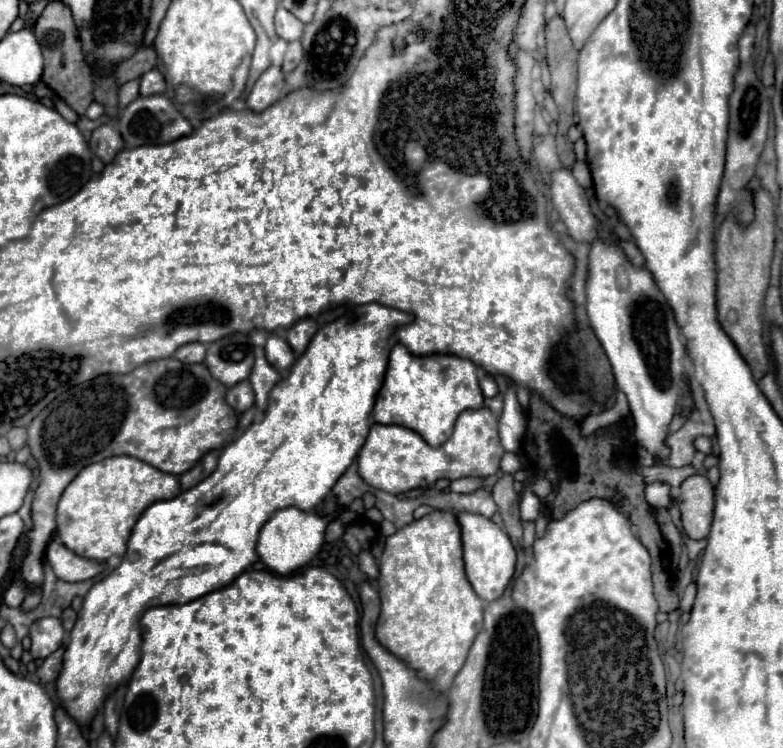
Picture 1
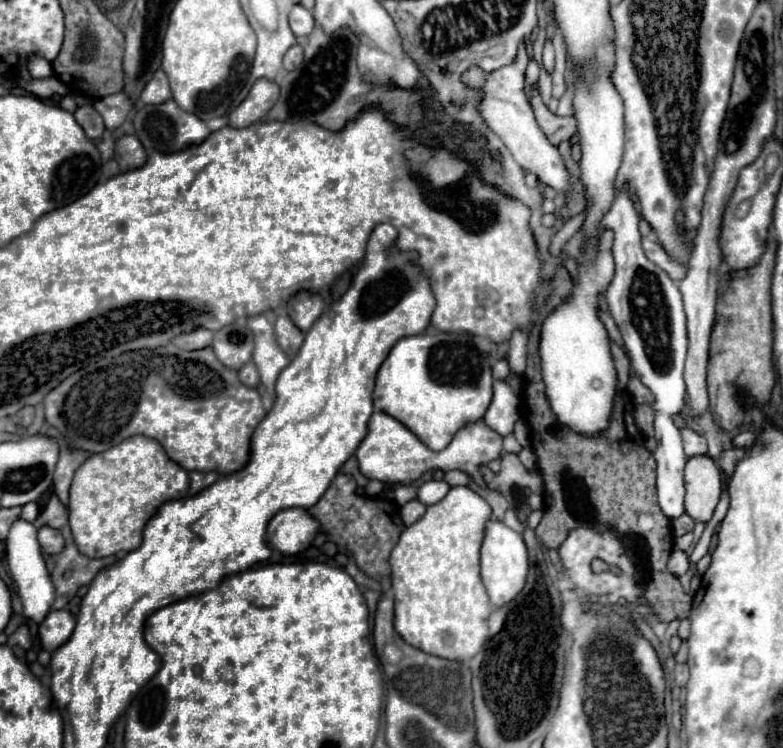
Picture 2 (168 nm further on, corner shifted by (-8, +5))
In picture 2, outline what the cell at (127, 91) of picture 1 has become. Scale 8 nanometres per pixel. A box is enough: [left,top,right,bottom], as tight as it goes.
[93,93,133,131]

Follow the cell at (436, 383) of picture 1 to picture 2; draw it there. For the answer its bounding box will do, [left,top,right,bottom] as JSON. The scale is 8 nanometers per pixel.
[373,331,493,451]

